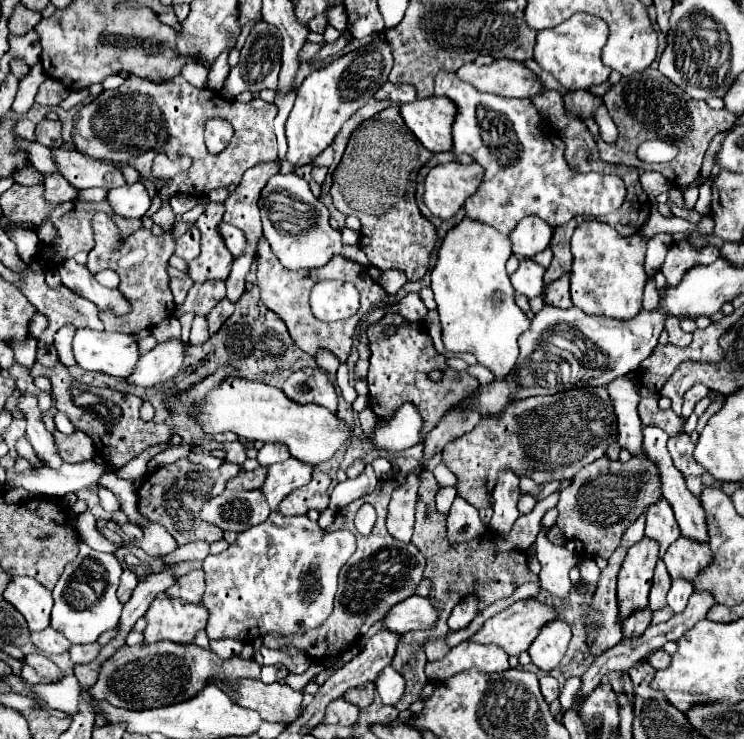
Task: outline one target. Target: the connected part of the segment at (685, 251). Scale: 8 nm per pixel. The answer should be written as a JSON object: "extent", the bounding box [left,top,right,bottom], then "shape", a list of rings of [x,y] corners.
{"extent":[660,243,720,285],"shape":[[[676,243],[670,247],[660,271],[664,273],[668,285],[676,285],[682,279],[684,271],[688,271],[688,267],[694,267],[696,263],[712,263],[718,255],[720,251],[714,245],[706,247],[704,251],[696,251],[688,243]]]}

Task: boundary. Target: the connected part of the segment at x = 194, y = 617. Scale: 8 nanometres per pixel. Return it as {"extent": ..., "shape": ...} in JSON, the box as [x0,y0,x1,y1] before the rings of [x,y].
{"extent":[144,593,208,645],"shape":[[[160,593],[152,601],[144,619],[148,623],[144,629],[144,643],[158,643],[168,639],[180,645],[188,645],[194,643],[196,633],[206,627],[208,611],[204,611],[202,605],[198,607]]]}

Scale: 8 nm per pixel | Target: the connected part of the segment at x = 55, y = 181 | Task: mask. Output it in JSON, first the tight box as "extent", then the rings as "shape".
{"extent":[44,175,78,203],"shape":[[[44,175],[44,199],[48,203],[64,203],[76,199],[78,189],[74,189],[62,175]]]}

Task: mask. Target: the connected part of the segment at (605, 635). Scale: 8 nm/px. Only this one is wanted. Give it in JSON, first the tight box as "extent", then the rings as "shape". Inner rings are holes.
{"extent":[588,511,646,655],"shape":[[[646,511],[624,531],[622,543],[616,547],[616,551],[608,559],[608,567],[602,571],[602,577],[600,577],[600,581],[596,585],[596,591],[594,591],[594,597],[588,603],[588,607],[590,607],[590,613],[588,613],[588,639],[590,639],[590,645],[592,645],[592,653],[596,653],[596,655],[600,655],[606,649],[614,647],[622,639],[622,621],[620,621],[622,617],[620,617],[620,607],[618,607],[618,597],[616,597],[616,577],[618,577],[618,571],[620,571],[620,567],[624,563],[626,551],[644,537],[644,523],[646,523]]]}

